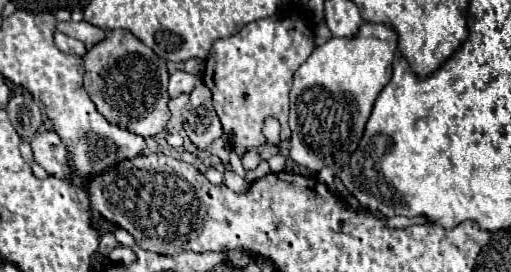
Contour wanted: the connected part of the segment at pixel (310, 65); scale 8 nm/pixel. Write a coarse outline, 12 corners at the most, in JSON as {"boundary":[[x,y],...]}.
{"boundary":[[362,24],[296,70],[290,158],[346,168],[396,32]]}

